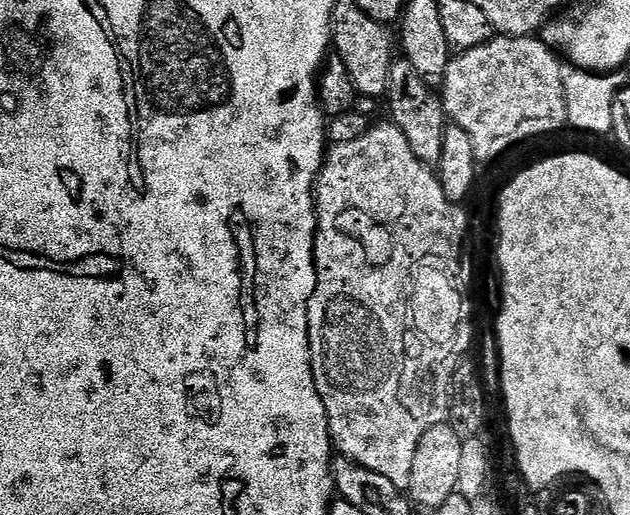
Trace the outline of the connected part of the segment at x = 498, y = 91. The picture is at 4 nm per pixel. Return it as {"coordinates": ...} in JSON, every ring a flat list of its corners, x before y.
{"coordinates":[[494,35,489,40,475,46,474,48,466,48,458,51,456,55,450,59,445,75,439,84,439,95,441,104,445,107,446,117,452,123,458,124,460,128,467,134,467,138,471,138,471,146,473,153,478,162,485,160,493,160,496,156,501,156,508,150,512,144,521,144,524,140,529,140,532,136,545,136,548,132,557,132,561,127,566,127,567,124,567,106,565,105,565,95,561,89,561,73,559,71,558,53,552,48,545,45,545,41,538,38,536,35,531,36,502,36]]}

